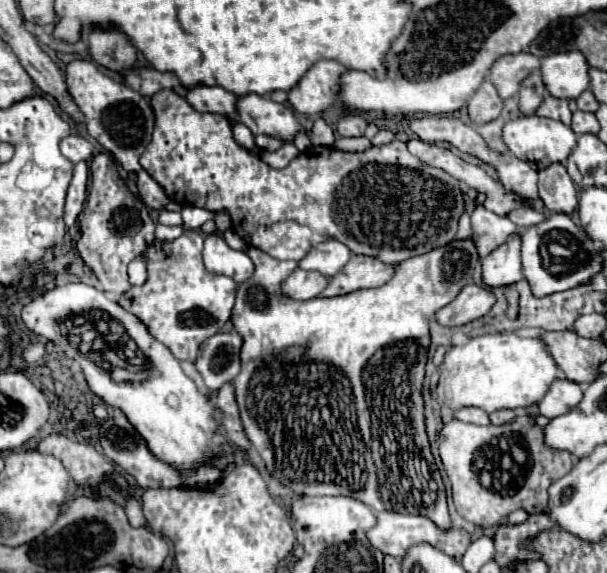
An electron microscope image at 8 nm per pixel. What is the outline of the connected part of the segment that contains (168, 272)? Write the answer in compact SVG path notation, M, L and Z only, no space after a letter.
M189 229L171 243L155 241L147 249L147 283L131 287L119 299L119 305L131 311L179 361L191 363L195 361L201 343L219 333L231 317L237 289L231 277L205 271L201 251L203 235Z

